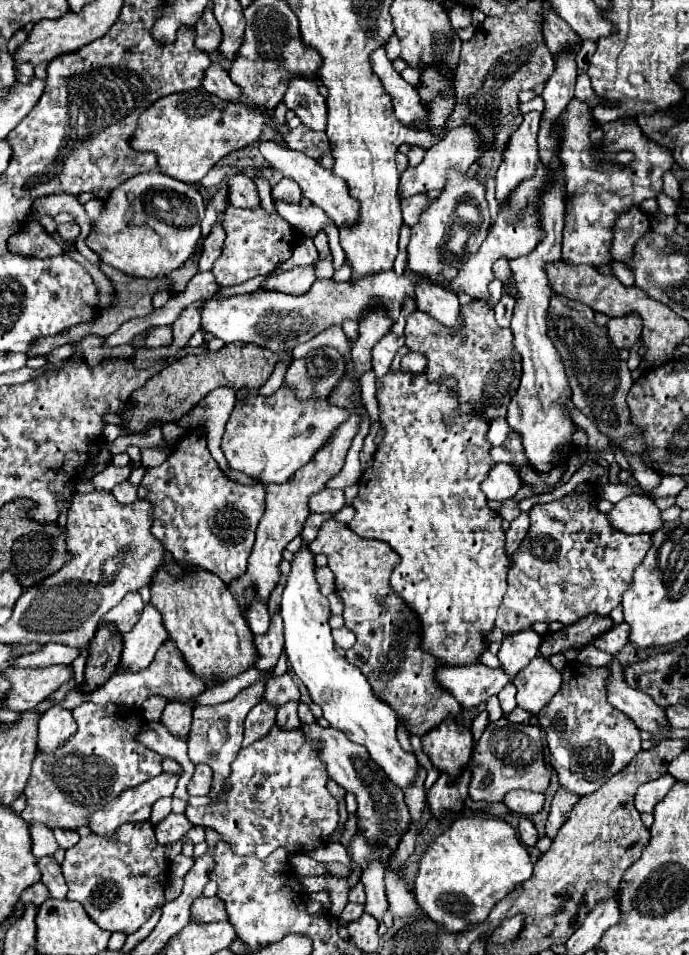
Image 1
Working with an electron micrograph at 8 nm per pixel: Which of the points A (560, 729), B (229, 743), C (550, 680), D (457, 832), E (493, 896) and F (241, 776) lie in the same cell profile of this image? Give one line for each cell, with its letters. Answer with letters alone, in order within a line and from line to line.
A
B
C
D E
F

